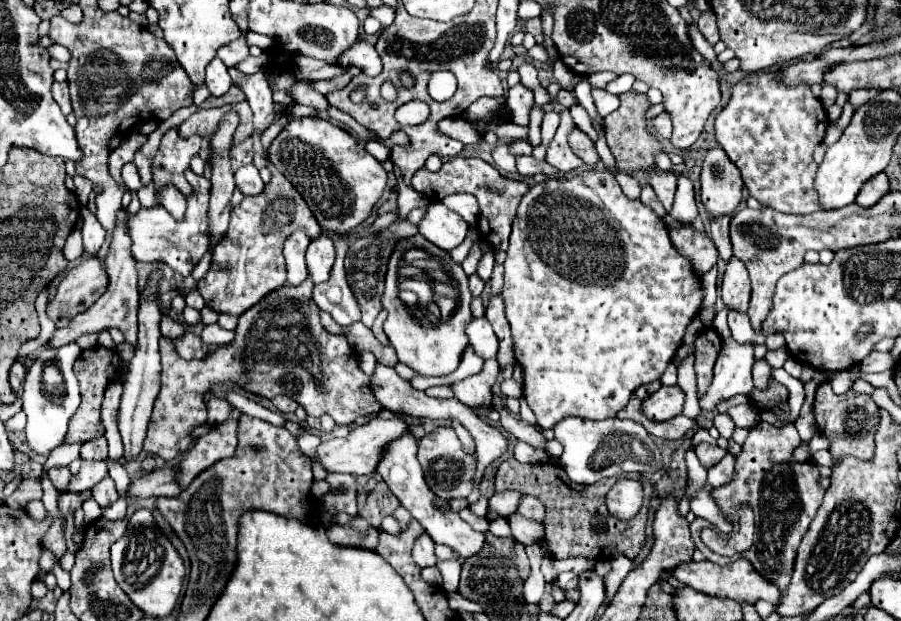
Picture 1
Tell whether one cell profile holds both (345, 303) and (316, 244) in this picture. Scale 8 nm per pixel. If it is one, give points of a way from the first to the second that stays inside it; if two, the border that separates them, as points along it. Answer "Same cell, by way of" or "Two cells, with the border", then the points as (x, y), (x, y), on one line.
Two cells, with the border (314, 285), (328, 281), (336, 259), (334, 242), (326, 234), (323, 234)

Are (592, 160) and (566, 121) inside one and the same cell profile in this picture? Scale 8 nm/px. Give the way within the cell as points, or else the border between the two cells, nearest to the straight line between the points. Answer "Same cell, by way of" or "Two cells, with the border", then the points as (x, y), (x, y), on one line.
Two cells, with the border (576, 128), (568, 136), (568, 142), (571, 146), (571, 149), (573, 150), (573, 153), (575, 153), (575, 155), (578, 155), (583, 160), (584, 164)

